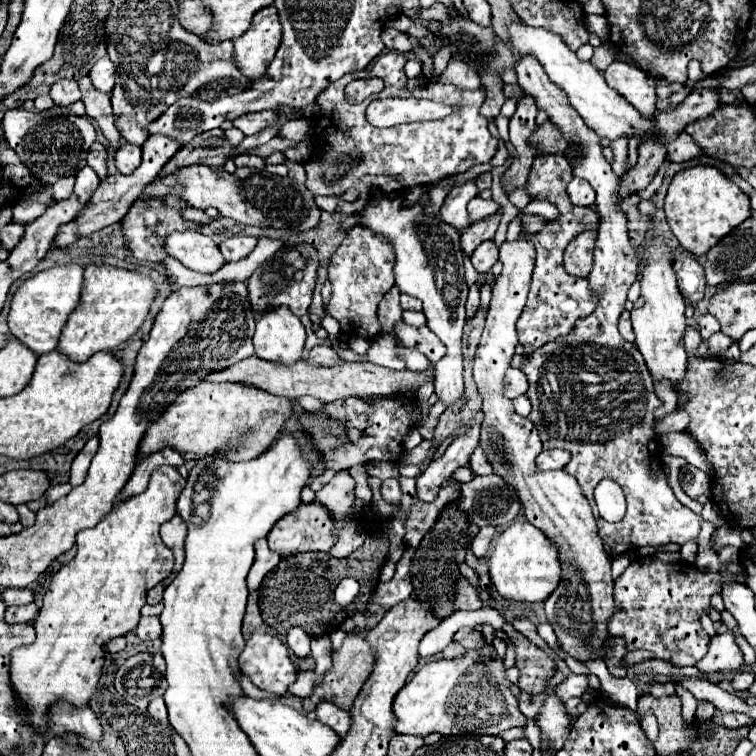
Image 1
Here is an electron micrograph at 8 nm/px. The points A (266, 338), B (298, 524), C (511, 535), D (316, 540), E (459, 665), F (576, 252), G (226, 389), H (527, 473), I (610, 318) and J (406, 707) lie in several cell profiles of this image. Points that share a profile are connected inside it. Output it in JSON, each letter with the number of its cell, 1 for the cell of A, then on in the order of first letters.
{"A":1,"B":2,"C":3,"D":2,"E":4,"F":5,"G":6,"H":7,"I":8,"J":4}

